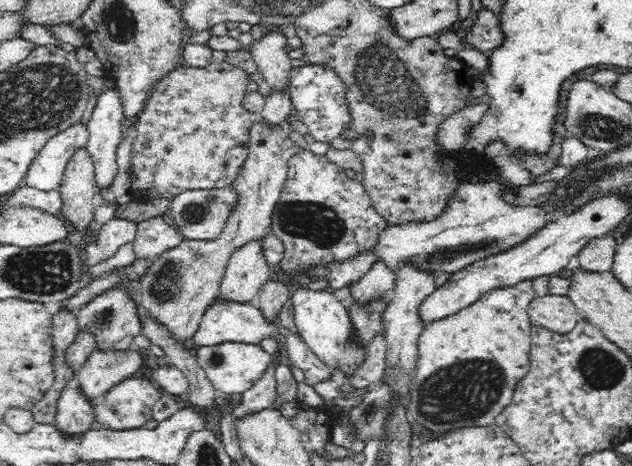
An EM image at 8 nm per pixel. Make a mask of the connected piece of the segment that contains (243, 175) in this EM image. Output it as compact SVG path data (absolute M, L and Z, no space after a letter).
M260 118L249 133L249 153L230 187L237 193L237 203L229 213L224 229L216 239L184 240L178 247L152 258L148 271L140 277L139 301L149 319L163 325L178 341L188 343L199 328L201 319L220 292L221 279L235 249L253 239L263 239L280 199L281 186L288 177L290 159L301 151L288 136L285 126Z

